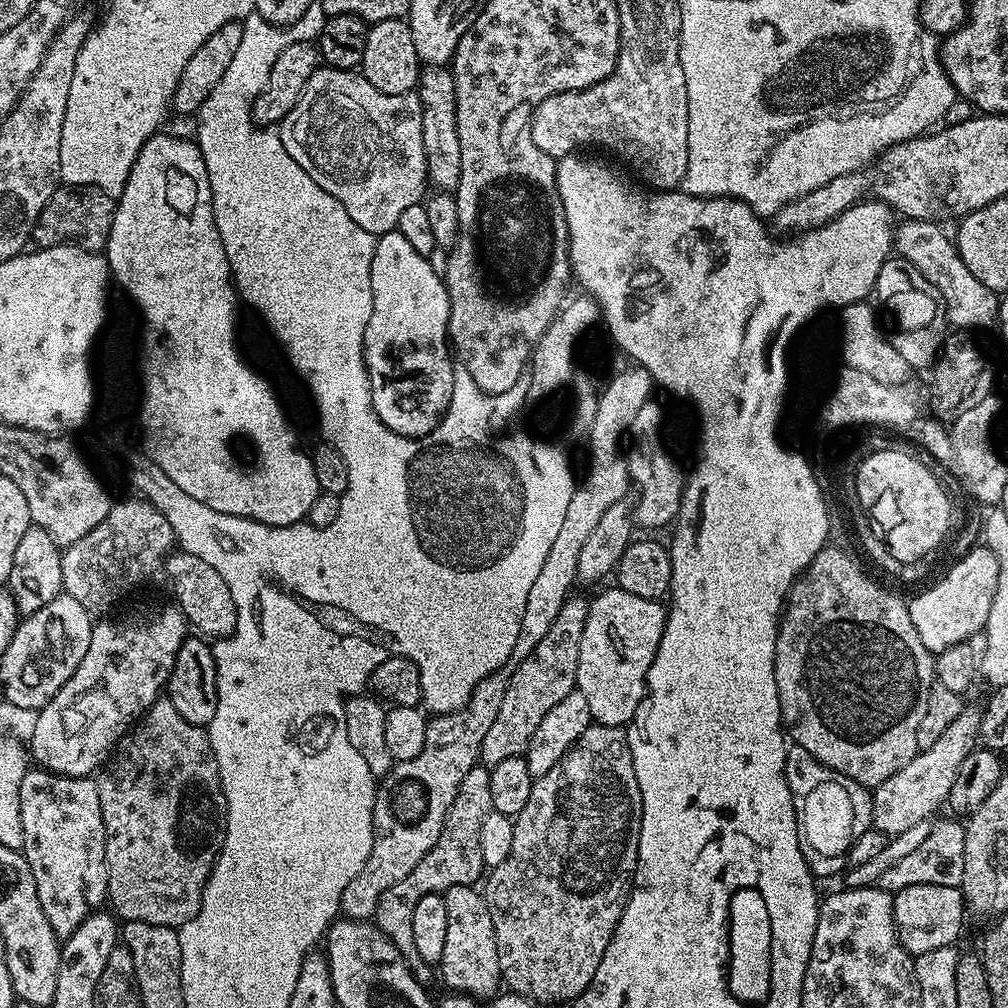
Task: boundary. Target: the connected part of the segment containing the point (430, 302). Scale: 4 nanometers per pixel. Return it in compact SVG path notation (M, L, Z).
M398 231L385 232L376 242L376 249L372 255L370 266L370 286L372 287L372 313L368 325L364 327L363 354L364 360L380 360L384 352L392 352L392 356L404 356L408 348L428 348L430 354L430 374L434 377L435 387L441 401L452 399L453 357L450 355L450 341L448 339L448 290L439 271L432 269L433 261L429 257L418 254L406 238Z

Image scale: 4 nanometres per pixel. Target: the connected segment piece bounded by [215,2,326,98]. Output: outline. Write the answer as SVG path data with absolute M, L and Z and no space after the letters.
M319 2L312 3L306 10L306 14L298 18L298 22L287 26L266 22L266 18L259 16L255 10L249 16L243 17L242 43L238 45L238 50L234 54L234 59L230 61L226 74L222 74L222 82L218 82L215 95L255 98L266 86L270 78L270 70L278 59L278 54L282 54L282 50L286 50L286 46L294 42L315 41L319 37L325 19L325 10Z

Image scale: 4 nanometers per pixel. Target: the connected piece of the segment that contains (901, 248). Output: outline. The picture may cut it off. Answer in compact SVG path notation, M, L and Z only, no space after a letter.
M901 219L894 228L894 252L899 259L910 262L920 272L920 280L923 281L929 289L934 290L935 295L942 301L942 308L948 311L948 320L956 330L973 330L980 328L983 324L988 324L997 319L1000 311L1000 301L997 293L991 292L970 270L966 270L966 262L960 260L960 255L956 253L955 243L938 226L939 223L931 220L910 220Z

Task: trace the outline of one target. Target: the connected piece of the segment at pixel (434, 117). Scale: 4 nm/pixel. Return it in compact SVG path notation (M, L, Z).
M428 66L420 73L418 85L422 102L422 132L428 159L428 178L441 192L452 192L462 178L462 142L458 142L456 87L448 66Z

